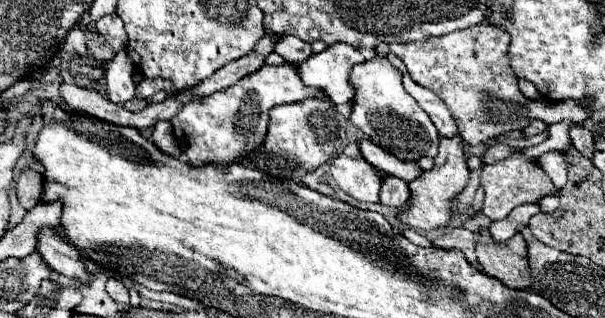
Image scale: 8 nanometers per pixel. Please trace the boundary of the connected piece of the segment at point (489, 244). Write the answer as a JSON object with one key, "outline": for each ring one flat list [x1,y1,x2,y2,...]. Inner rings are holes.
{"outline":[[488,229,480,231,480,241,476,245,478,263,484,273,496,277,510,289,530,289,530,265,528,247,520,233,516,233,506,243,494,243]]}

